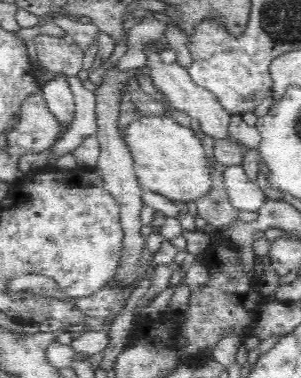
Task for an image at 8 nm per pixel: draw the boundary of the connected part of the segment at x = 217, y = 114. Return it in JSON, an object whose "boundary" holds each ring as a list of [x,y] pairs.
{"boundary":[[[154,41],[144,43],[144,49],[142,49],[142,51],[144,51],[148,58],[146,68],[150,70],[150,77],[155,87],[164,93],[167,102],[172,108],[190,115],[192,119],[199,120],[201,131],[207,136],[211,136],[215,139],[230,138],[230,140],[234,140],[234,136],[232,136],[229,131],[229,123],[231,122],[232,115],[228,114],[219,105],[219,102],[212,92],[194,84],[194,81],[190,78],[189,72],[182,65],[178,65],[176,62],[170,65],[164,64],[164,61],[162,61],[160,57],[158,44]]]}

